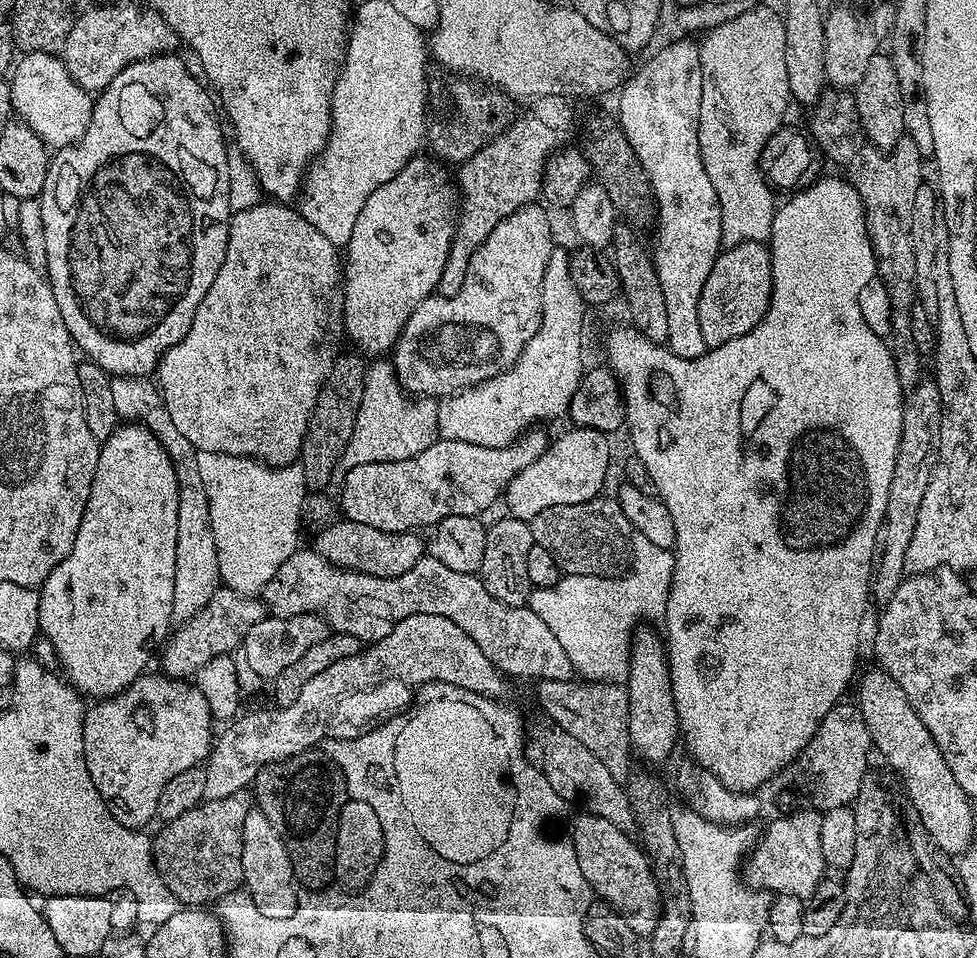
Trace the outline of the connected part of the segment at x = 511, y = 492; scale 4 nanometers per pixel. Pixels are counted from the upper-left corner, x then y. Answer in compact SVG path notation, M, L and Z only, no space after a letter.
M572 426L569 432L553 439L548 448L537 461L526 466L510 483L502 496L503 503L508 503L507 511L519 520L531 522L542 510L550 510L550 506L562 506L574 502L586 502L605 491L604 479L608 476L608 467L612 464L612 448L608 445L609 437L598 429Z

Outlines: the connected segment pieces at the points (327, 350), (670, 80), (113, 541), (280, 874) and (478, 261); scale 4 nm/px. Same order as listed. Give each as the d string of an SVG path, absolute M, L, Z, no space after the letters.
M262 202L258 206L250 206L250 210L235 213L228 222L228 245L226 258L218 270L218 278L206 290L206 298L198 302L198 310L194 314L194 322L174 346L164 351L164 357L158 365L158 387L164 399L166 410L170 410L170 422L174 422L174 430L182 434L195 446L197 452L221 452L231 456L251 456L261 464L270 464L280 468L284 464L297 463L300 451L306 438L306 430L310 422L310 414L316 405L320 387L330 374L334 362L342 351L340 339L345 339L344 330L344 286L342 283L342 256L337 245L326 238L319 230L314 230L310 222L295 207L284 202Z
M685 38L667 44L654 58L644 60L641 68L631 73L619 89L620 128L626 134L638 162L646 170L652 183L653 193L658 201L658 223L655 225L656 248L654 259L658 278L666 298L666 319L670 321L667 347L687 360L693 360L708 351L702 338L702 329L698 323L698 298L702 298L702 286L714 262L720 257L722 245L722 210L720 199L710 182L710 174L702 166L702 154L698 146L698 134L694 125L700 113L700 95L702 94L702 74L700 73L700 46L695 39Z
M135 422L121 423L114 434L101 443L90 498L86 498L86 510L74 546L70 546L70 554L50 570L38 589L38 618L43 639L52 643L64 667L63 675L77 692L91 698L117 696L139 676L145 675L147 668L144 667L151 660L153 663L174 624L172 607L177 546L178 478L174 466L149 428Z
M259 810L246 814L246 822L242 830L242 874L243 887L248 896L258 906L258 914L266 914L266 918L290 918L296 913L298 903L298 885L296 876L290 866L290 854L286 854L284 839L270 826L270 822Z
M533 202L502 218L502 222L490 230L490 238L474 250L458 294L433 294L412 311L390 353L390 363L401 388L420 398L451 396L461 388L481 384L505 372L520 357L526 342L534 338L542 322L542 278L546 278L546 266L554 247L552 224L543 210L539 203Z

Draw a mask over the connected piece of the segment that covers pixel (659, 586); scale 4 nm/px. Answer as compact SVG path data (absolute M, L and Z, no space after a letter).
M660 550L655 553L656 560L640 560L633 559L631 566L636 570L636 576L628 576L628 580L566 580L563 576L555 581L555 584L549 588L533 587L531 596L528 597L527 607L534 610L534 614L538 614L538 618L542 618L542 622L546 622L546 626L550 626L550 630L554 630L554 638L558 638L558 643L562 645L562 650L566 650L566 654L570 658L573 669L585 681L588 682L624 682L628 679L628 663L630 662L630 646L632 645L632 633L636 631L640 620L643 616L663 617L666 606L668 605L668 591L672 585L672 575L674 574L675 555L668 550Z

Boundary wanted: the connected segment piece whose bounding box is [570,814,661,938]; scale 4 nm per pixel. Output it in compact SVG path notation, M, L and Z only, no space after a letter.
M579 814L570 824L570 839L582 878L591 886L599 899L612 906L638 938L651 937L660 921L660 881L644 849L629 833L618 830L614 822L591 814Z

